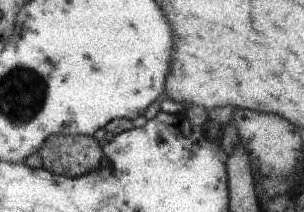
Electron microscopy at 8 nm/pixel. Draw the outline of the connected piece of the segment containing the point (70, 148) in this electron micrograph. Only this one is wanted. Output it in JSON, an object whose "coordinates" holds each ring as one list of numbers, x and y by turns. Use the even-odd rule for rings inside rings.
{"coordinates":[[50,136,39,151,42,167,54,175,82,177,95,170,103,152,93,136]]}

